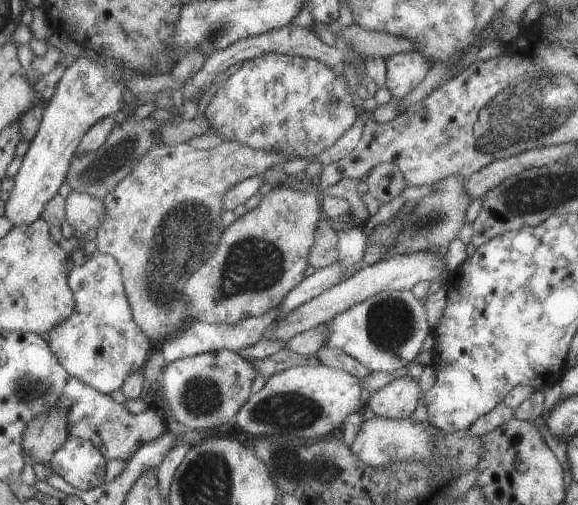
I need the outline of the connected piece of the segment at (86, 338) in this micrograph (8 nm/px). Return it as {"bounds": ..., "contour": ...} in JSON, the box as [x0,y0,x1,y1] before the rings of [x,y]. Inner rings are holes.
{"bounds":[47,253,152,395],"contour":[[[95,253],[89,255],[83,264],[73,266],[67,275],[67,284],[74,300],[73,312],[65,320],[61,320],[59,324],[49,328],[47,334],[49,348],[67,374],[107,395],[120,388],[123,380],[131,372],[143,368],[152,349],[150,340],[144,332],[137,328],[131,318],[130,306],[124,292],[120,272],[121,268],[119,268],[117,260],[109,254]]]}

